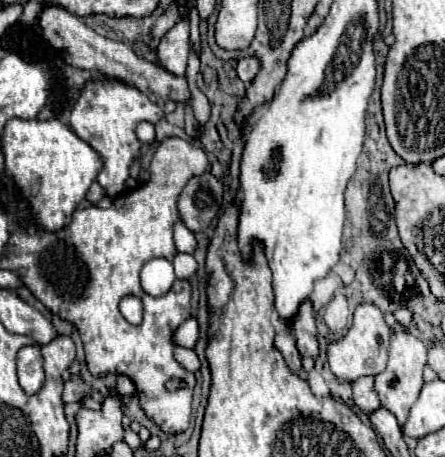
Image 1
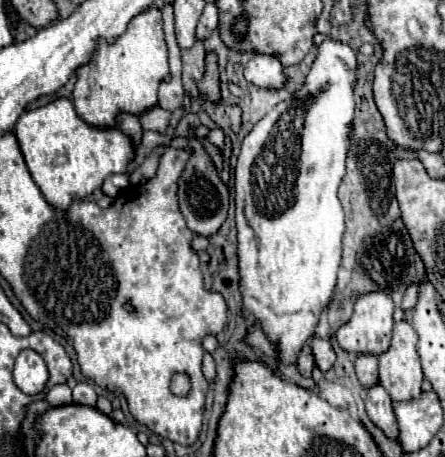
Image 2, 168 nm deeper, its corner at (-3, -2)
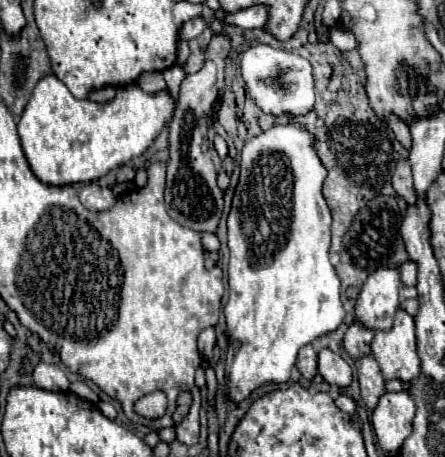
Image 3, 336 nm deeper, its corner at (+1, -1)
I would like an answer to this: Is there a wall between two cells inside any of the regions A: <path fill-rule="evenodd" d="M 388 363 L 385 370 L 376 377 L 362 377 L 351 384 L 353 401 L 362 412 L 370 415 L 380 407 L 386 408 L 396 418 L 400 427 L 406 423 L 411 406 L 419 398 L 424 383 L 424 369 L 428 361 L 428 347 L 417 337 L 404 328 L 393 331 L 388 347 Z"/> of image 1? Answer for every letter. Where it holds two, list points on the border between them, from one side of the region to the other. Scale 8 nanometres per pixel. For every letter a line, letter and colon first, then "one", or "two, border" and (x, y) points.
A: two, border (375, 377), (374, 388), (381, 406)

